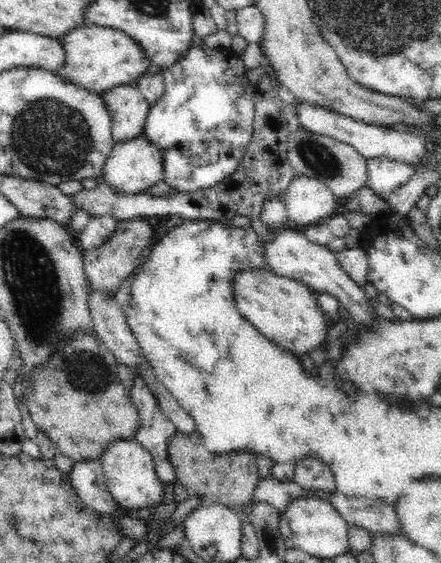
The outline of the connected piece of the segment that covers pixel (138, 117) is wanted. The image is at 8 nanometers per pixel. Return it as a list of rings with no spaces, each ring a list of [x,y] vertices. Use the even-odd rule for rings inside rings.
[[[120,85],[101,92],[112,117],[112,136],[116,143],[141,136],[151,105],[136,85]]]

